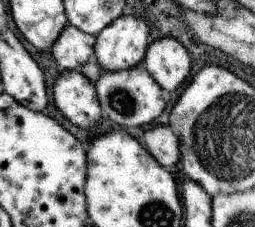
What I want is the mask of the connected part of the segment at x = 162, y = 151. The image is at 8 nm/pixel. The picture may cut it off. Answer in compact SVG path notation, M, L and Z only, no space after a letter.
M156 122L144 132L144 146L164 167L174 167L180 161L180 143L169 125Z

